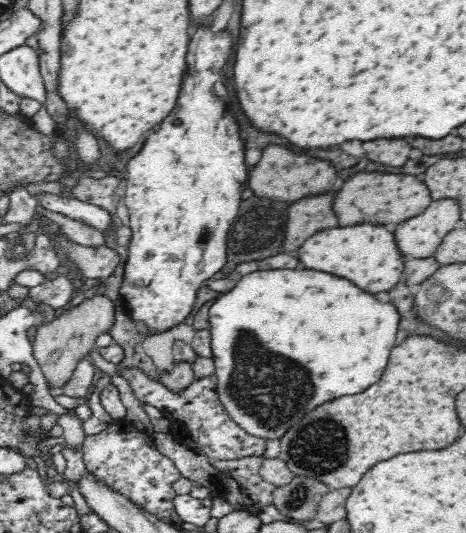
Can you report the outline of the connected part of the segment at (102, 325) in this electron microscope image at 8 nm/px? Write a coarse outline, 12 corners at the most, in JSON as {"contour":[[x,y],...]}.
{"contour":[[95,295],[62,308],[32,347],[49,390],[63,388],[116,306]]}

